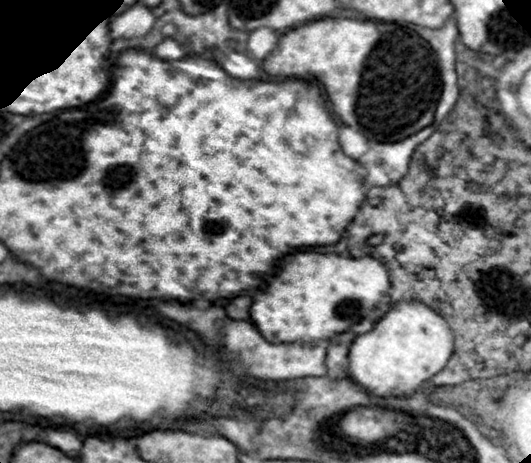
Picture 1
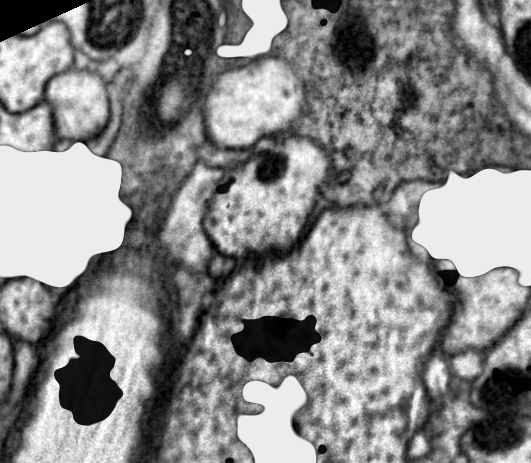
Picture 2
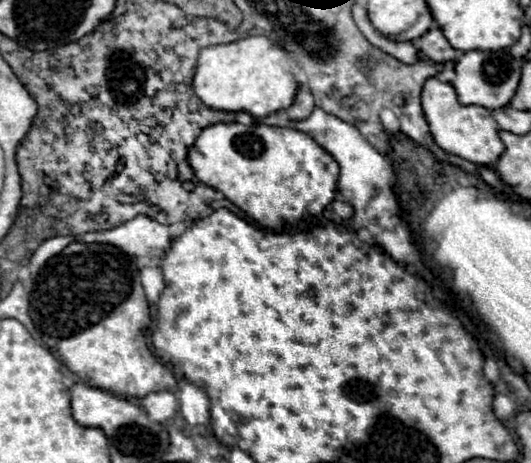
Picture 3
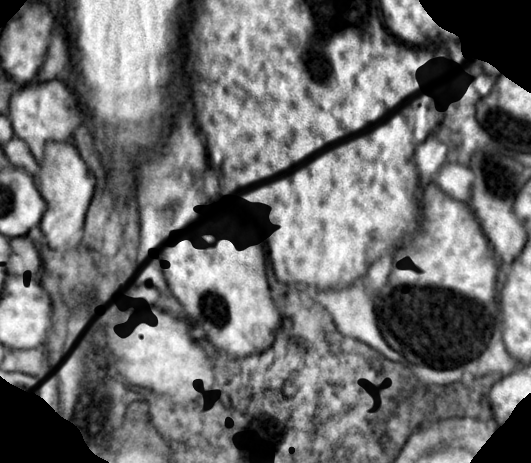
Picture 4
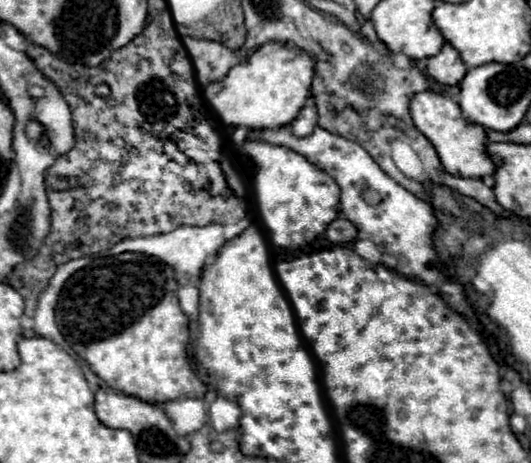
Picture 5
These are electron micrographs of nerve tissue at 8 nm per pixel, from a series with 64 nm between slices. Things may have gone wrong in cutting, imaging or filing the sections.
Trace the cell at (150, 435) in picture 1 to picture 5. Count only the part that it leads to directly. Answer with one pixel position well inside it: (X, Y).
(462, 145)

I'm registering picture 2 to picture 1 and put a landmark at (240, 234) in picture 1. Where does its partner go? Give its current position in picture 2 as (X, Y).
(287, 298)

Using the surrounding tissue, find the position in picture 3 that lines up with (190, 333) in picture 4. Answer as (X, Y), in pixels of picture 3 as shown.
(249, 111)

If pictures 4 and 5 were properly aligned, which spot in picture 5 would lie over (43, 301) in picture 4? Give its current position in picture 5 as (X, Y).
(397, 50)

